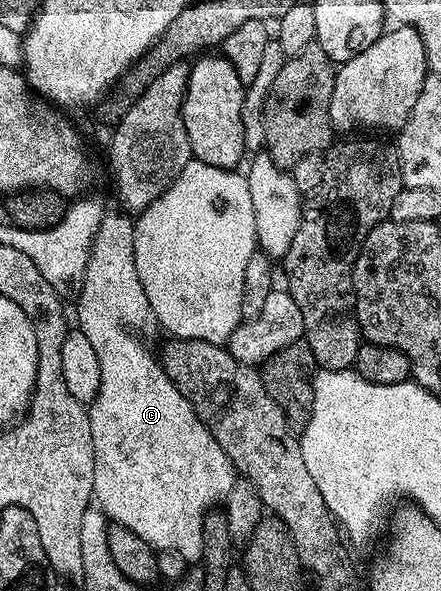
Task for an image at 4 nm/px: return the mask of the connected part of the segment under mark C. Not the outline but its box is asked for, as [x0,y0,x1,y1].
[76,212,238,563]

